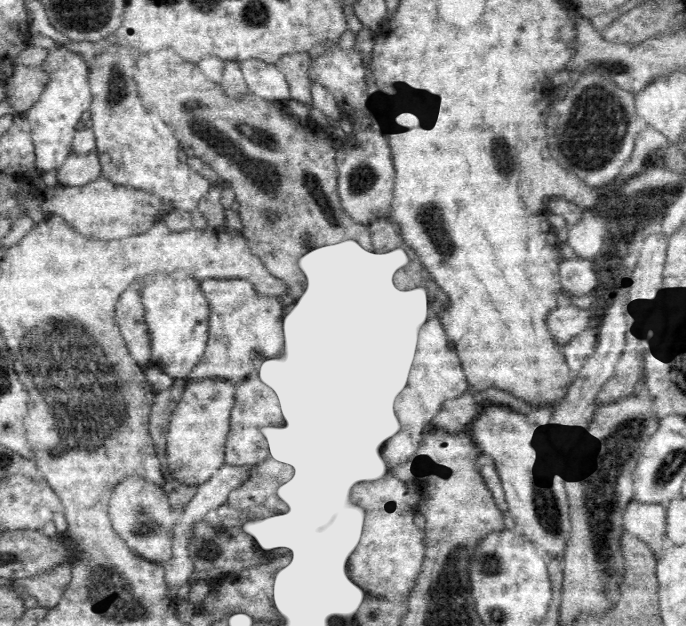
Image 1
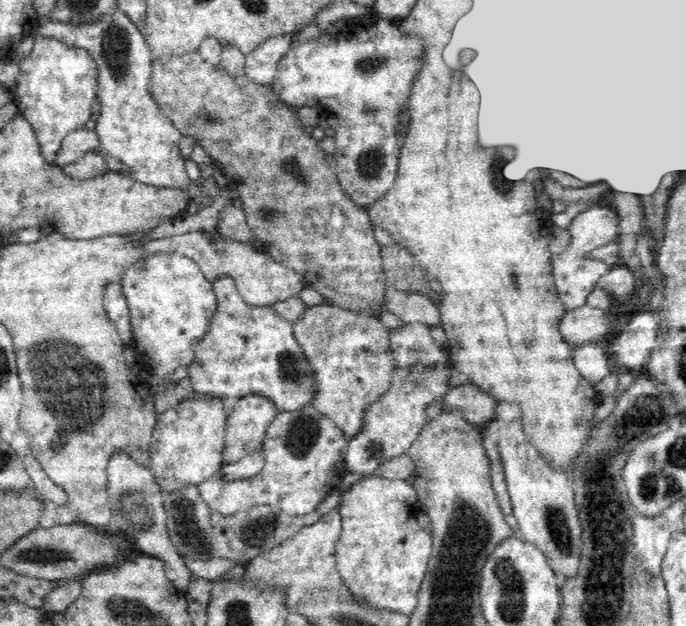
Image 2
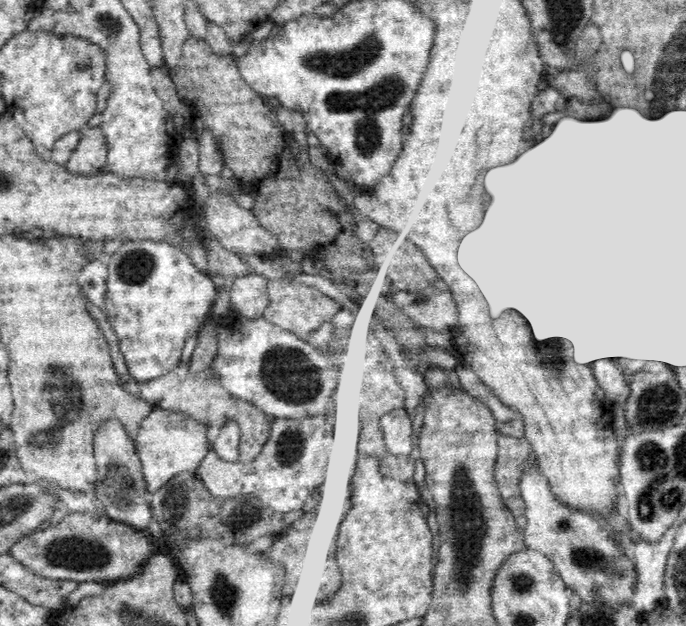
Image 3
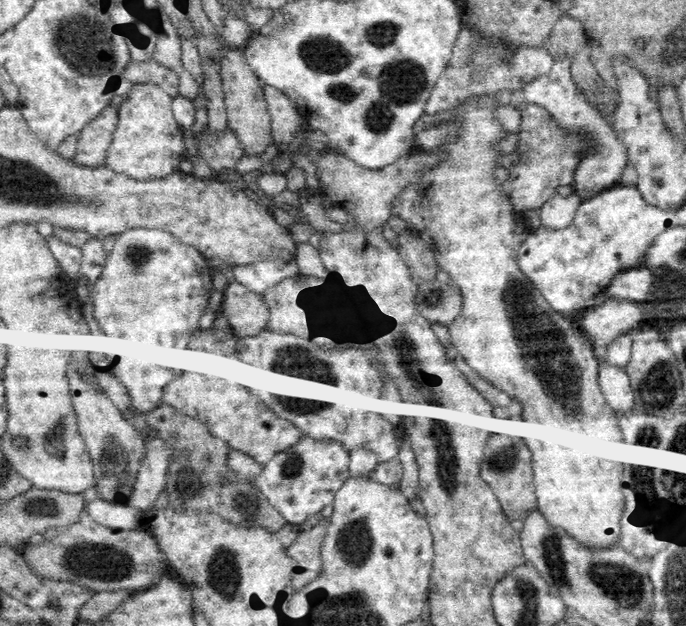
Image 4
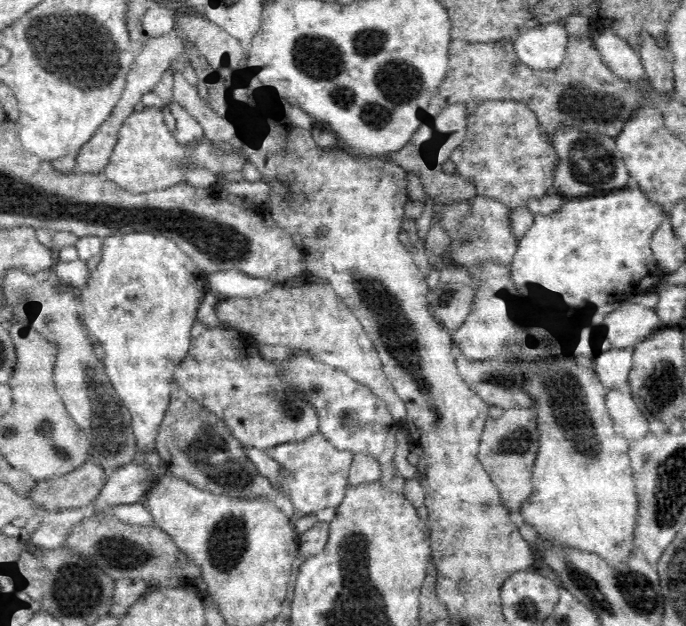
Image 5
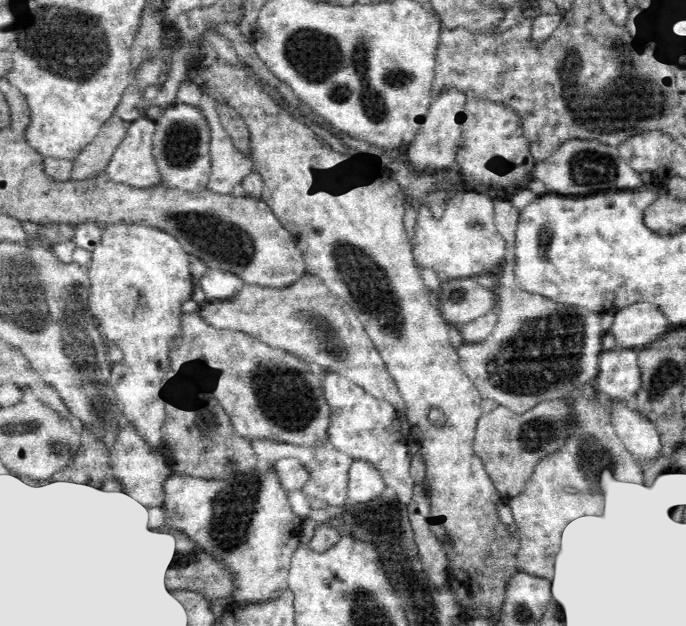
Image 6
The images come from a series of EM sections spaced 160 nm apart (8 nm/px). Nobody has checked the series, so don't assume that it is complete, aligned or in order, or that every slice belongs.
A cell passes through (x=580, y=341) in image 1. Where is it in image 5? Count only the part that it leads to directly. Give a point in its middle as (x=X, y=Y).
(x=627, y=420)

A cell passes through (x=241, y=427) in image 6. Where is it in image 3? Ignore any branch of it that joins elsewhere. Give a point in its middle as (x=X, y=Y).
(x=200, y=394)

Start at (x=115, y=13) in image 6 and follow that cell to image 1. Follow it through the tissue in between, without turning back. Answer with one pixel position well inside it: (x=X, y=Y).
(x=54, y=119)

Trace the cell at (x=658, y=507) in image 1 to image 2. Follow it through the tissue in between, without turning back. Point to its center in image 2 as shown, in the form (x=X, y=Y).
(x=652, y=536)

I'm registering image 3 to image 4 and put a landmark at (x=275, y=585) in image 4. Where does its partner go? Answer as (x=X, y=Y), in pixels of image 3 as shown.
(x=266, y=578)

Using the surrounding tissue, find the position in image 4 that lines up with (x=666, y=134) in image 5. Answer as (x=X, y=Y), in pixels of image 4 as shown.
(x=667, y=127)

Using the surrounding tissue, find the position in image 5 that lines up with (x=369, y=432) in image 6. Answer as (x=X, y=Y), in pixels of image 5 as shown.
(x=369, y=432)

